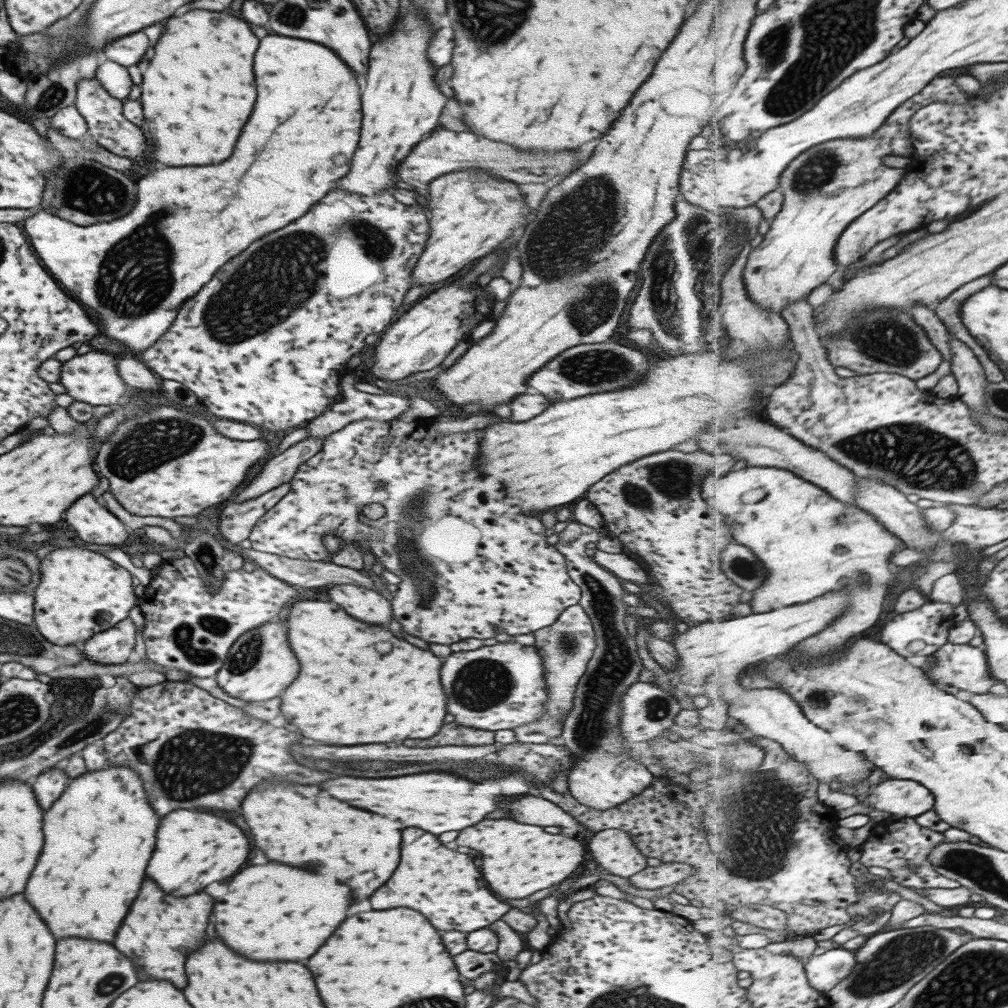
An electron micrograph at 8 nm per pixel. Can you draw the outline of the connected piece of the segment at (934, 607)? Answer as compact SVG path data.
M930 600L917 610L893 614L893 616L889 618L888 622L883 627L883 632L881 632L881 640L883 640L885 644L891 644L891 648L895 648L895 652L899 652L901 656L906 657L919 655L927 657L933 653L936 653L942 646L949 643L950 630L956 625L955 620L953 620L953 616L955 616L954 604Z

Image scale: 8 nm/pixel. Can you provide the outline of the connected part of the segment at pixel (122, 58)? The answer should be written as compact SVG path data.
M142 31L132 32L106 42L102 52L105 58L121 66L133 66L140 62L147 50L147 37Z

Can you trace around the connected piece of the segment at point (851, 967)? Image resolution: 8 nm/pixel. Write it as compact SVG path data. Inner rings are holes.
M841 947L825 950L820 955L811 955L810 961L805 965L810 985L821 993L827 994L855 970L856 951Z

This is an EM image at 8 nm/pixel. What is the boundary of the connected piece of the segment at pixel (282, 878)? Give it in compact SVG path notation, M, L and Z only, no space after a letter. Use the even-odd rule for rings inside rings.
M267 862L261 866L249 866L231 878L227 884L227 894L217 898L213 922L217 936L227 942L233 952L247 956L251 960L279 960L279 962L297 962L309 958L317 948L331 936L331 932L339 926L339 922L347 916L345 912L355 902L355 896L345 886L335 880L327 880L317 872L325 870L303 870L291 868L279 862Z

